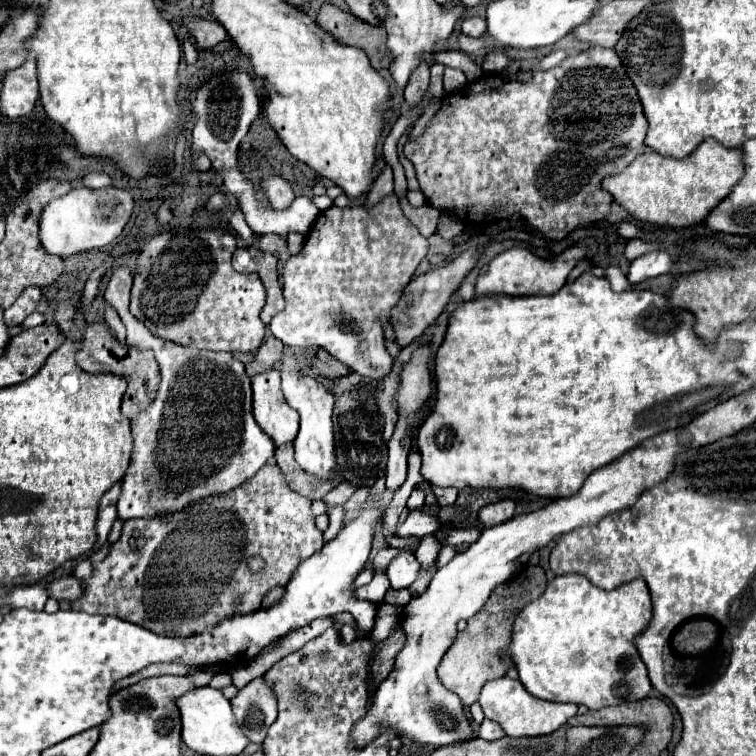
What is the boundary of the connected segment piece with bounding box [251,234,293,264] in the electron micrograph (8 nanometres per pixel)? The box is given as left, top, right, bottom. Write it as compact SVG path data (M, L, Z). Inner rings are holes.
M259 234L259 236L255 236L251 248L257 248L257 250L269 252L269 254L275 254L281 264L287 264L287 260L293 256L289 252L287 238L283 238L279 234Z

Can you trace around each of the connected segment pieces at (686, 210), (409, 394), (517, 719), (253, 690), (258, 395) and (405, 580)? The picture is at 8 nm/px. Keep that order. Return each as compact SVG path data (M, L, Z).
M707 138L683 160L661 158L657 152L647 150L637 156L637 160L633 160L621 174L605 178L601 186L635 220L669 228L687 228L699 224L707 212L731 192L741 174L741 150L725 148L717 140Z
M429 344L421 346L409 364L401 370L401 388L397 392L397 412L411 414L431 396L431 378L429 378Z
M507 676L489 680L481 690L479 704L485 712L485 718L495 720L505 730L507 736L515 736L515 738L551 734L553 730L559 730L561 726L565 726L567 720L577 714L577 704L557 704L549 700L539 700L531 696L519 680L511 680Z
M263 676L249 682L231 700L233 714L251 742L263 742L269 726L277 720L277 698L273 686Z
M271 368L253 376L251 386L253 386L253 416L261 430L269 434L277 446L293 442L299 430L299 414L283 398L279 372Z
M403 550L399 552L387 566L387 578L391 582L391 588L397 590L397 588L409 588L411 582L417 578L417 572L419 572L419 562L415 558L415 554Z

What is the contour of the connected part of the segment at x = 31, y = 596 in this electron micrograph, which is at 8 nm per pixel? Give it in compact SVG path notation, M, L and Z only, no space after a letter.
M35 584L35 586L23 586L23 588L13 588L13 592L7 598L1 598L5 604L11 606L23 606L35 612L41 612L45 602L47 602L47 590L45 584Z

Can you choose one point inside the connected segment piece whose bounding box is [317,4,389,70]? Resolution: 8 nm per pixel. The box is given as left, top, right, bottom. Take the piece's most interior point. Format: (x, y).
(343, 26)

